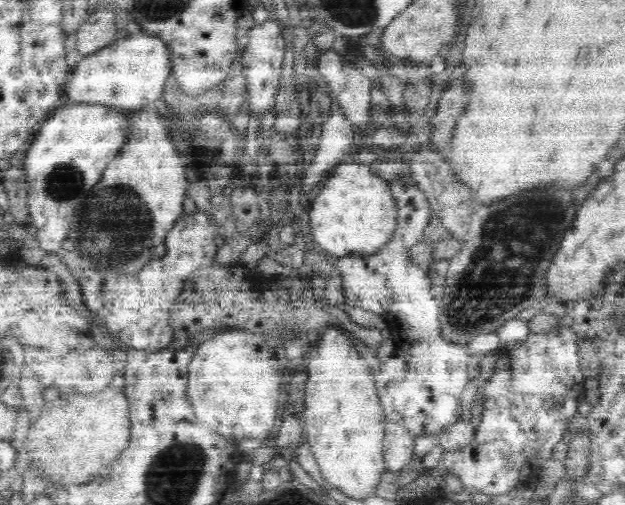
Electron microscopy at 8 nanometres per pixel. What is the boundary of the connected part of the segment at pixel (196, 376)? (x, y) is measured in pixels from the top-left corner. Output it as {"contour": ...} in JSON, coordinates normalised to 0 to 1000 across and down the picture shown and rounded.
{"contour":[[[373,650],[370,655],[357,655],[355,659],[344,659],[344,667],[338,667],[338,671],[331,671],[328,679],[320,679],[315,683],[315,691],[309,695],[309,707],[302,711],[302,723],[299,723],[299,762],[298,776],[302,786],[302,794],[312,814],[312,822],[315,822],[315,830],[318,838],[326,840],[328,844],[339,850],[339,855],[344,855],[352,867],[358,869],[358,875],[366,877],[370,883],[374,879],[389,881],[390,873],[395,869],[411,871],[413,865],[432,865],[445,846],[445,832],[440,828],[440,818],[443,818],[443,806],[446,806],[446,798],[443,798],[443,786],[446,786],[446,735],[437,727],[443,715],[434,707],[434,695],[430,695],[430,687],[427,687],[427,679],[424,675],[418,675],[418,667],[411,667],[411,663],[402,663],[397,655],[386,655],[384,650]]]}

